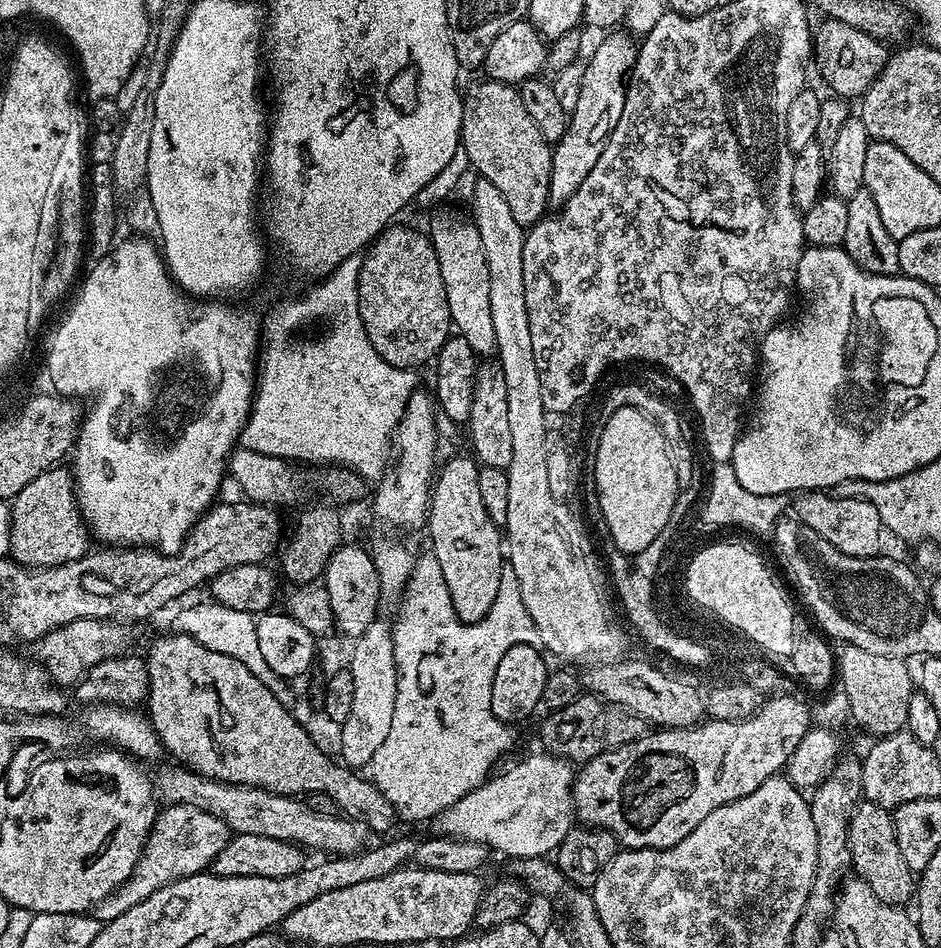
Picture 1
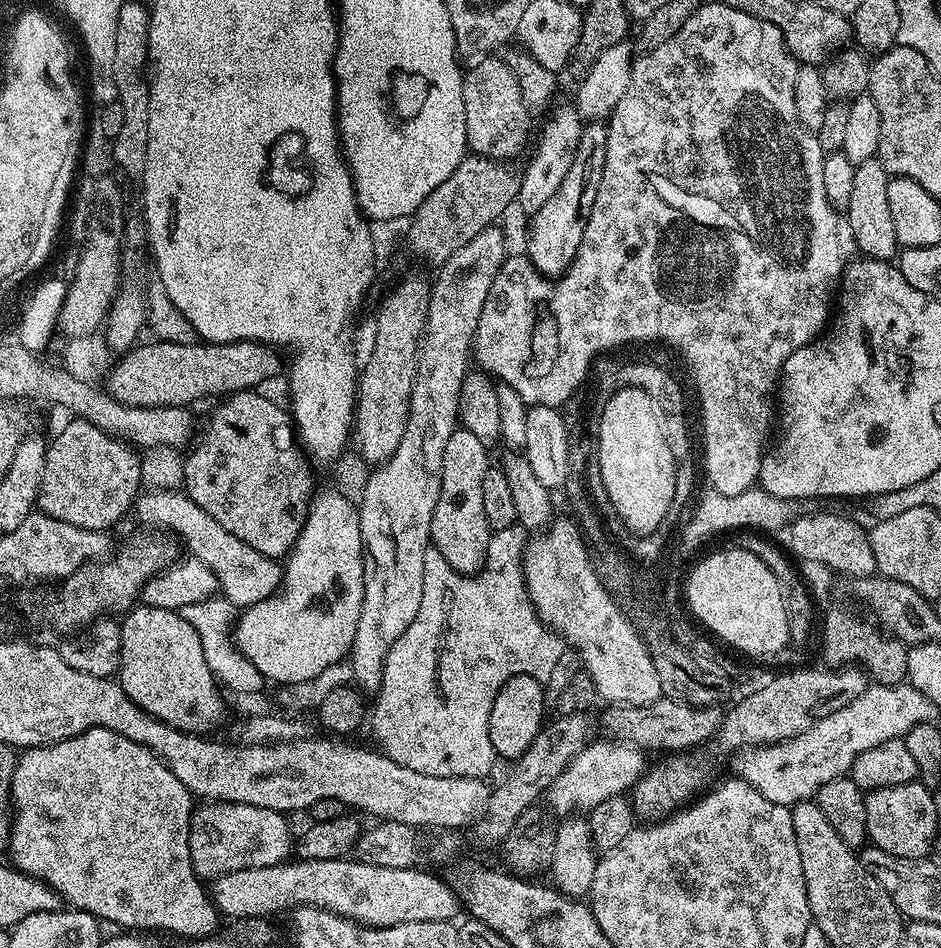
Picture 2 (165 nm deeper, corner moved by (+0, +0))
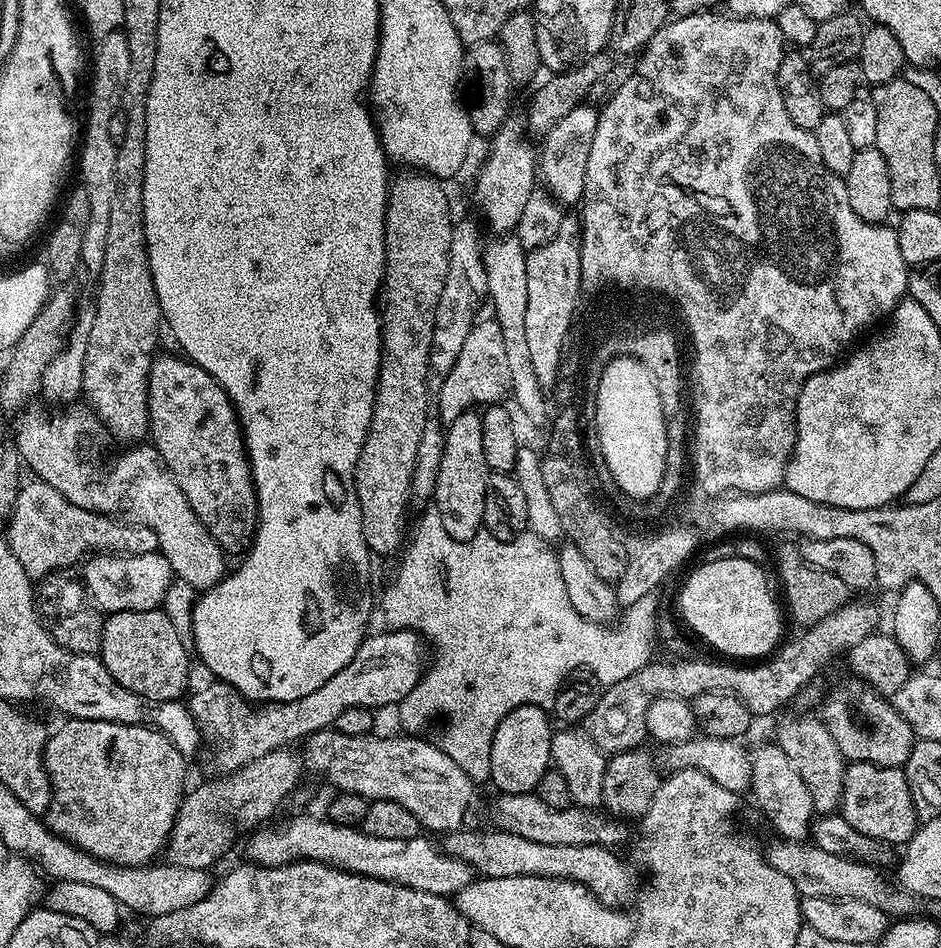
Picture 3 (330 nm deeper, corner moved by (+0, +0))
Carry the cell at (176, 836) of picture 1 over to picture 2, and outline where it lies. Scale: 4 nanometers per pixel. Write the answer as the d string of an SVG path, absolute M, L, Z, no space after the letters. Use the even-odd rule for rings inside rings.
M208 802L192 814L190 862L201 881L217 880L222 874L258 866L283 864L293 855L294 832L288 829L289 817L262 806Z

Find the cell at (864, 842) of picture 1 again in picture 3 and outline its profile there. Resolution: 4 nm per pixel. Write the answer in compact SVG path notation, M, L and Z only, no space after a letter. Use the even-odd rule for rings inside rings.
M812 716L786 717L776 728L774 742L794 762L798 774L802 774L802 782L810 790L817 813L832 814L840 807L846 761L842 750L838 750L838 742L834 742L834 734L830 734L823 720Z

